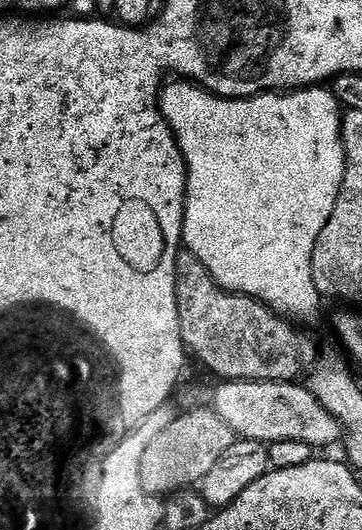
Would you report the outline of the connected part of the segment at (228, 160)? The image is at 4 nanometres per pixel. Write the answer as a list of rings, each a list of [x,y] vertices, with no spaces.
[[[193,82],[167,83],[160,93],[162,117],[174,131],[182,156],[186,159],[186,209],[182,223],[182,243],[185,251],[196,254],[200,262],[212,274],[212,278],[222,288],[230,292],[239,292],[259,300],[270,309],[285,314],[291,321],[310,320],[318,312],[320,297],[312,278],[312,250],[316,250],[316,238],[320,238],[320,230],[332,218],[332,210],[336,206],[336,198],[340,194],[340,186],[344,182],[346,155],[342,145],[343,109],[338,97],[326,86],[311,86],[288,92],[263,92],[261,96],[252,96],[245,100],[231,100],[225,96],[216,96]]]

